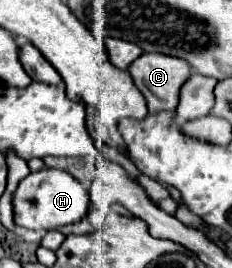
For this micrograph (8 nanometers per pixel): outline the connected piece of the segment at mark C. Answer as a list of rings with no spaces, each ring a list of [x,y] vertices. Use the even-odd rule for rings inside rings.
[[[143,53],[133,61],[129,73],[147,101],[151,115],[157,111],[175,111],[179,103],[179,89],[189,79],[191,67],[177,57],[161,53]]]

